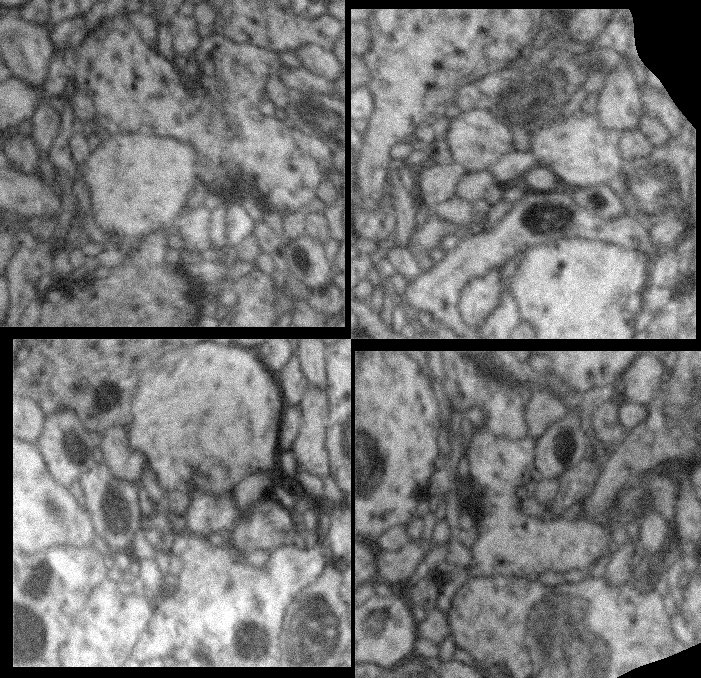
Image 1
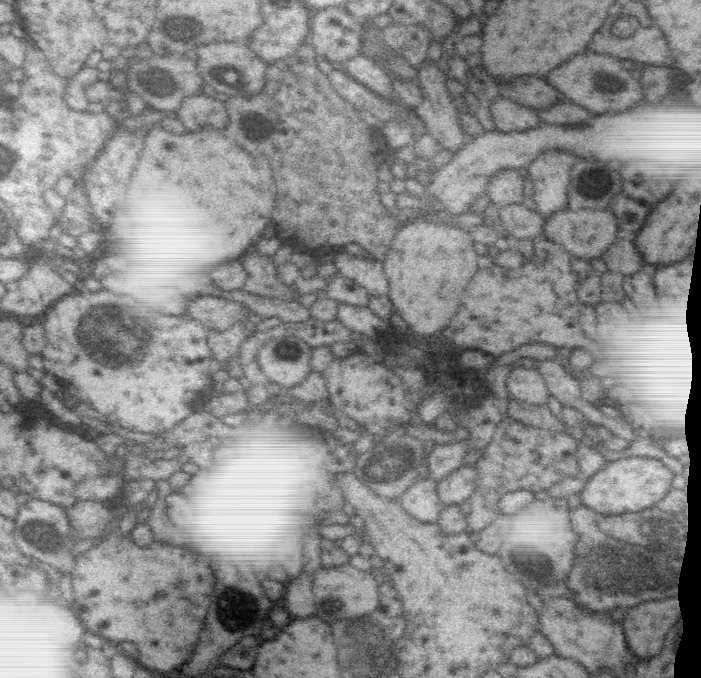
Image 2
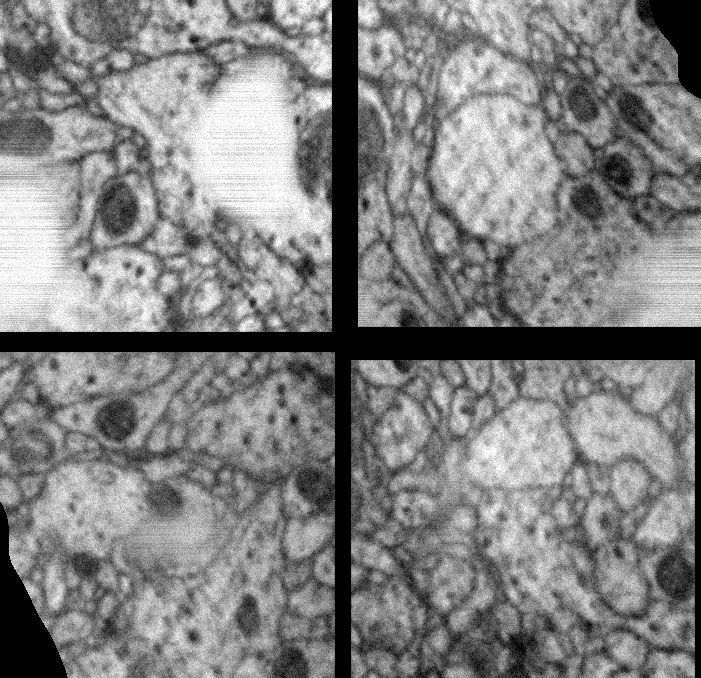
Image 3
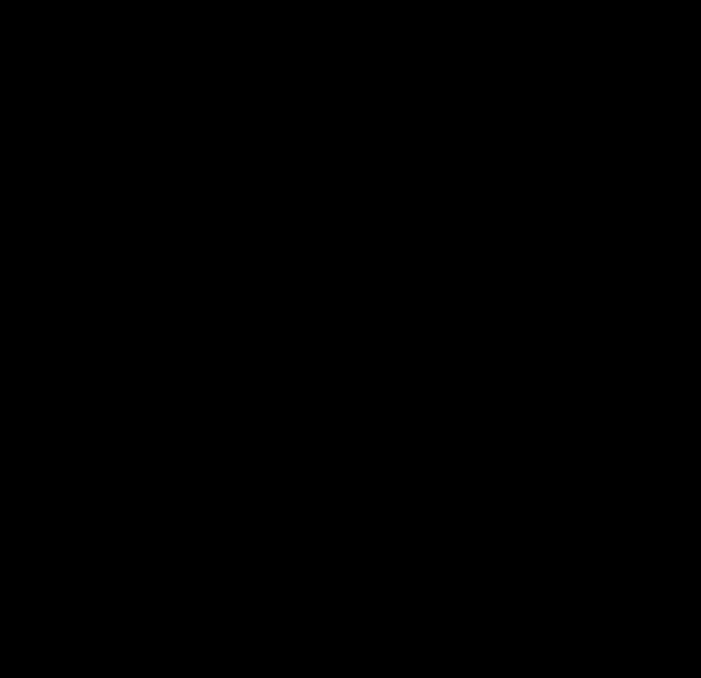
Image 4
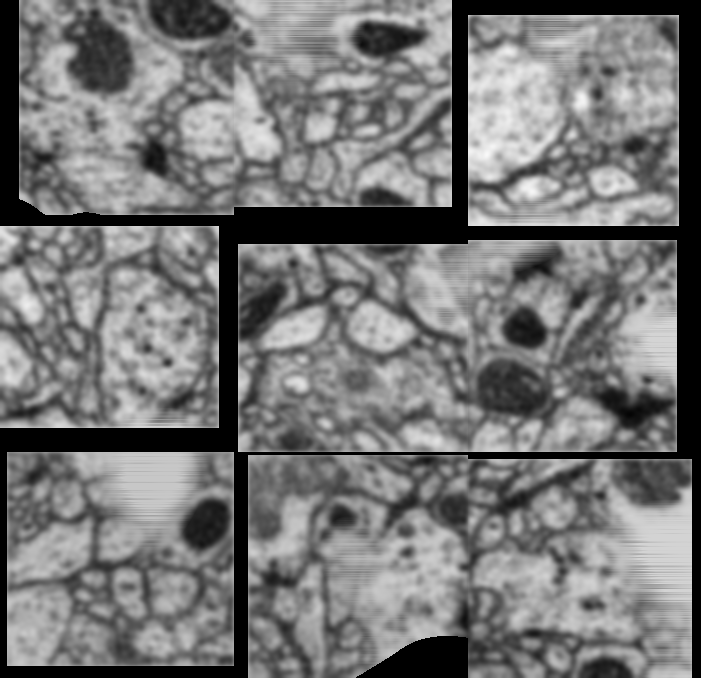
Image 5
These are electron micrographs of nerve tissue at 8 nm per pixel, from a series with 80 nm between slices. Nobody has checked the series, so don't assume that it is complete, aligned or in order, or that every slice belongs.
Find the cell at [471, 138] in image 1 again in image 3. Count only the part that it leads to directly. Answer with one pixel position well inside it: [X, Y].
[185, 511]

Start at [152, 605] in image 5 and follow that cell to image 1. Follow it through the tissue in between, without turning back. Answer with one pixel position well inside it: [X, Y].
[26, 49]

